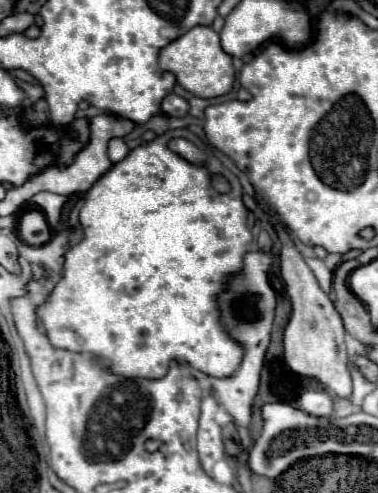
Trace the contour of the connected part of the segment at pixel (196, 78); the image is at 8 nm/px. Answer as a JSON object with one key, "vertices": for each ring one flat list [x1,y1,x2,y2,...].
{"vertices":[[196,26,170,42,160,52,160,68,172,72,178,84,200,98,216,98,224,96,234,86,234,66,232,56,226,54,220,46,220,36,208,26]]}

